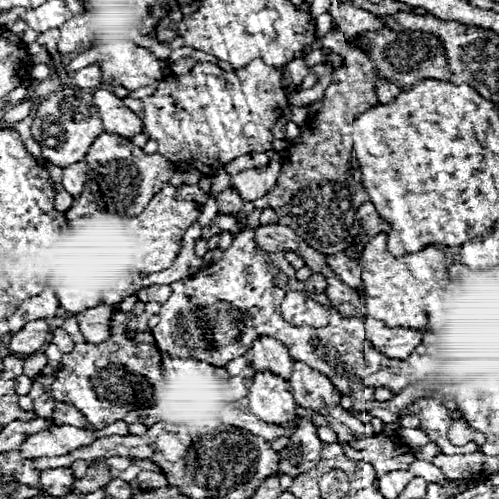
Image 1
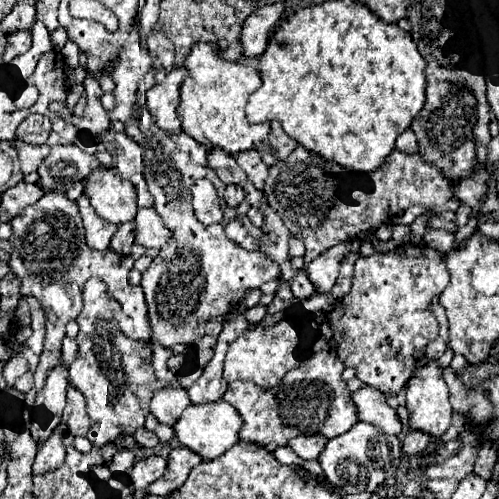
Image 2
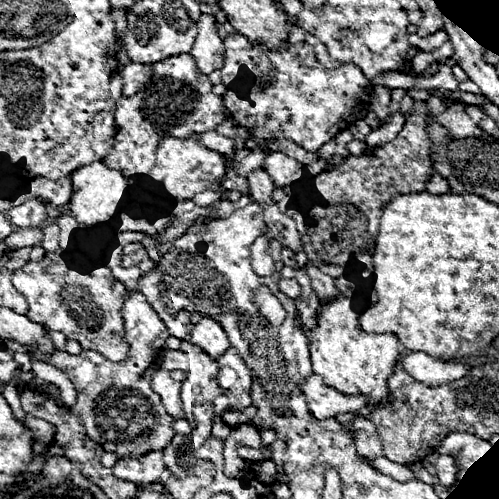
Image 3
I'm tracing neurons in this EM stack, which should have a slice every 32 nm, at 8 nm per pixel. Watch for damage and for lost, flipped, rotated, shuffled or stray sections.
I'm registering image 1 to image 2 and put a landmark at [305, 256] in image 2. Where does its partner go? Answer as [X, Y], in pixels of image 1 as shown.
[263, 205]

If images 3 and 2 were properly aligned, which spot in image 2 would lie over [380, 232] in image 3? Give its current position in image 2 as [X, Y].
[333, 158]

